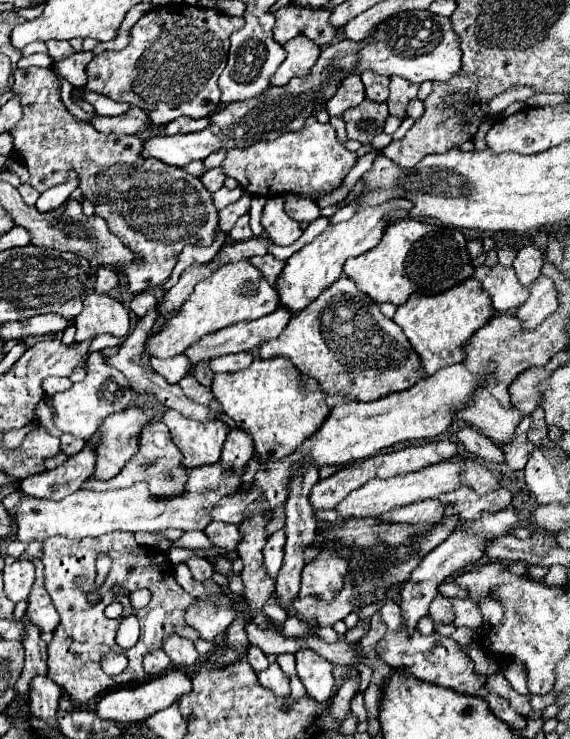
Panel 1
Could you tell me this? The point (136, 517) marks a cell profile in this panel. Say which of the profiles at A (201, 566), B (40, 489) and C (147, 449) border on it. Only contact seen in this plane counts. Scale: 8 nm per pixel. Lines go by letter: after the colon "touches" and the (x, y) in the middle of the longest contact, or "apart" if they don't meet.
A: apart
B: touches (51, 499)
C: touches (158, 497)

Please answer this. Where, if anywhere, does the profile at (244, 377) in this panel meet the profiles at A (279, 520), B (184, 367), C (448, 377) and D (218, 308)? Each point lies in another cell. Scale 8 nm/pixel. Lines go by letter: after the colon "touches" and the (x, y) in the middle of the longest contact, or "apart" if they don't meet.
A: apart
B: apart
C: touches (301, 444)
D: apart

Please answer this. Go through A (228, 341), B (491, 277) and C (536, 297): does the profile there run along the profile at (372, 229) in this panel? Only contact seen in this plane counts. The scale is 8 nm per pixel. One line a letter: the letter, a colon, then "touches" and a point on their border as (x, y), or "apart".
A: touches (288, 309)
B: apart
C: apart

